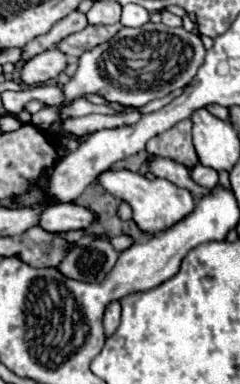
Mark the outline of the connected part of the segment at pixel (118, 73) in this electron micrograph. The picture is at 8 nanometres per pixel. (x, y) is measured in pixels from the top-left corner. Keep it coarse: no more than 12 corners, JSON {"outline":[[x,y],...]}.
{"outline":[[122,28],[80,56],[30,124],[48,130],[86,94],[134,108],[196,76],[206,50],[184,28]]}

